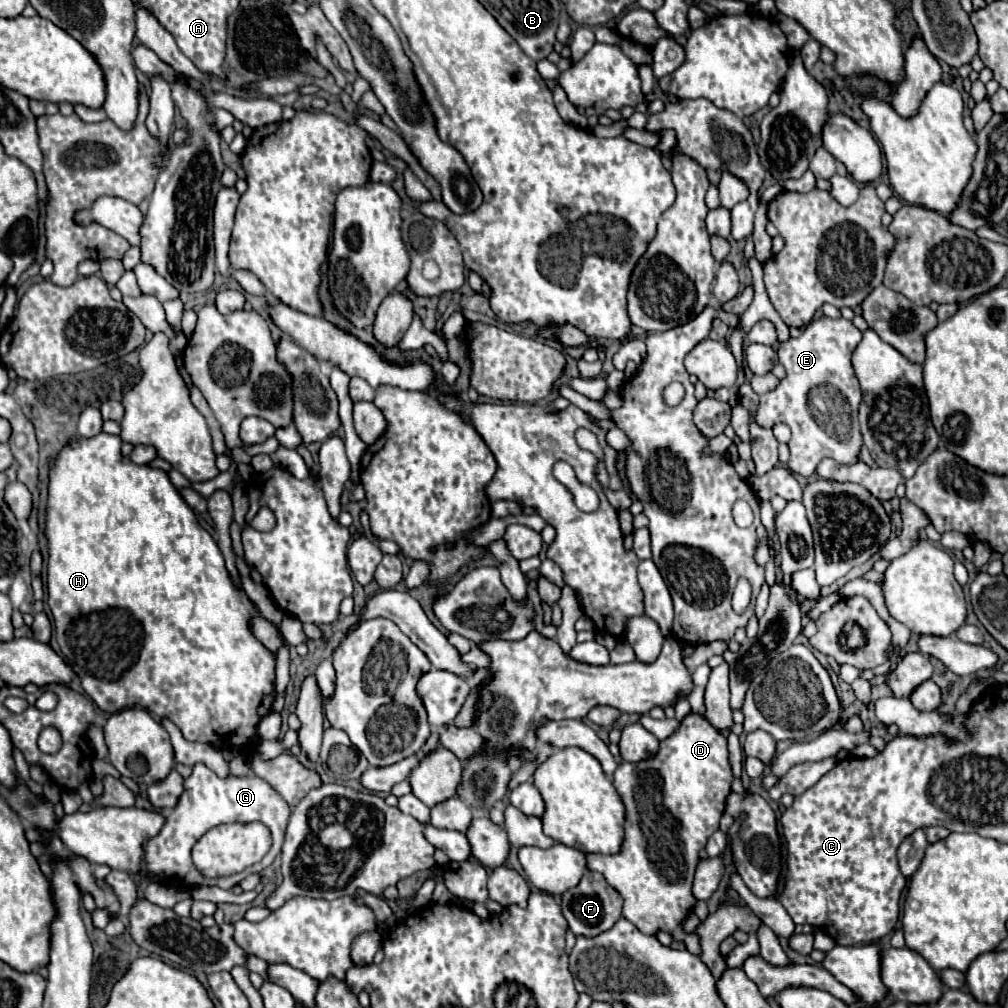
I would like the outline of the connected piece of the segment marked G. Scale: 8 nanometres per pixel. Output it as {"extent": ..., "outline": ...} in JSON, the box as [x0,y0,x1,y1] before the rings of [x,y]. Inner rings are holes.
{"extent":[147,765,289,889],"outline":[[[195,765],[193,773],[185,779],[183,783],[185,791],[179,799],[179,803],[165,811],[167,823],[161,829],[161,833],[153,839],[147,841],[147,873],[155,873],[155,875],[167,875],[179,877],[179,883],[183,887],[195,887],[195,885],[217,885],[221,889],[231,889],[235,885],[239,885],[239,881],[243,881],[247,875],[257,873],[265,867],[269,867],[275,859],[275,855],[281,851],[283,845],[283,835],[285,835],[285,827],[289,821],[289,805],[283,801],[283,797],[279,797],[279,793],[275,793],[275,789],[271,789],[271,785],[267,785],[267,781],[263,781],[261,777],[255,775],[247,775],[247,777],[235,777],[235,775],[227,775],[225,779],[221,779],[219,775],[215,775],[211,769],[207,769],[205,765]],[[259,821],[263,825],[269,827],[271,837],[273,837],[273,845],[269,849],[269,853],[265,855],[265,863],[255,863],[253,867],[243,869],[237,875],[227,875],[227,877],[217,877],[217,879],[207,879],[203,877],[197,867],[191,861],[191,847],[213,827],[223,825],[223,823],[253,823]]]}

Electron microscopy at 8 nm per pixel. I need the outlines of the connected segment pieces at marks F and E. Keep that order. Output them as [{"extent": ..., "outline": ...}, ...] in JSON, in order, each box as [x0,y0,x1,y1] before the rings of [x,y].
[{"extent":[563,871,623,937],"outline":[[[587,871],[581,879],[581,883],[573,889],[567,889],[563,893],[563,917],[567,919],[571,931],[575,933],[575,937],[597,937],[599,933],[605,933],[607,929],[611,929],[615,925],[615,921],[621,919],[621,907],[623,907],[623,899],[621,895],[605,881],[605,877],[601,873],[595,871]]]},{"extent":[757,317,863,477],"outline":[[[817,317],[813,319],[797,339],[789,339],[779,345],[779,361],[785,367],[787,375],[779,381],[779,385],[761,395],[759,409],[757,409],[757,423],[761,427],[772,429],[775,423],[785,423],[791,429],[791,457],[787,461],[789,469],[795,475],[811,477],[817,463],[825,457],[835,459],[839,465],[853,465],[859,461],[859,453],[863,447],[863,437],[859,431],[859,419],[857,419],[857,407],[861,403],[861,387],[853,373],[851,365],[851,353],[861,341],[861,331],[847,319],[831,319],[831,317]]]}]

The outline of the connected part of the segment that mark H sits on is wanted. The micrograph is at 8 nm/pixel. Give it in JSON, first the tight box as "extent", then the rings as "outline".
{"extent":[45,433,275,749],"outline":[[[99,433],[95,437],[73,437],[55,457],[49,469],[49,495],[45,511],[45,537],[49,549],[47,561],[47,593],[49,609],[55,621],[57,643],[81,679],[85,693],[99,705],[99,709],[115,713],[125,707],[143,707],[153,715],[167,717],[173,721],[187,741],[211,743],[215,747],[243,747],[247,749],[253,743],[257,723],[271,711],[275,699],[273,681],[275,681],[275,653],[265,649],[249,631],[249,619],[257,615],[255,605],[247,599],[245,591],[237,589],[229,579],[229,573],[223,563],[223,555],[217,547],[217,541],[199,525],[193,509],[185,503],[181,493],[169,481],[169,475],[161,469],[139,467],[121,455],[121,437]]]}

